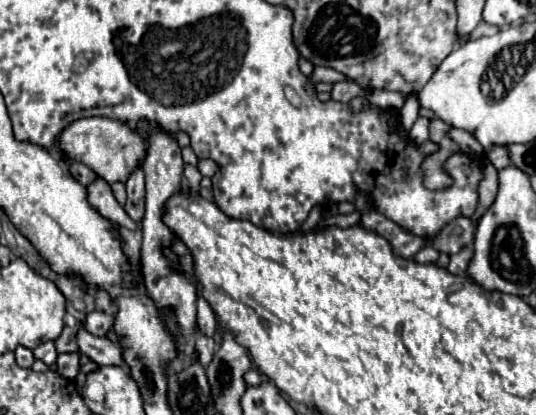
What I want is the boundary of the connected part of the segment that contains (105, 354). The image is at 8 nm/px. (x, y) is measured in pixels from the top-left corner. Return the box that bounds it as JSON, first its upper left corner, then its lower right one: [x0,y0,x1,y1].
[76,327,124,365]

